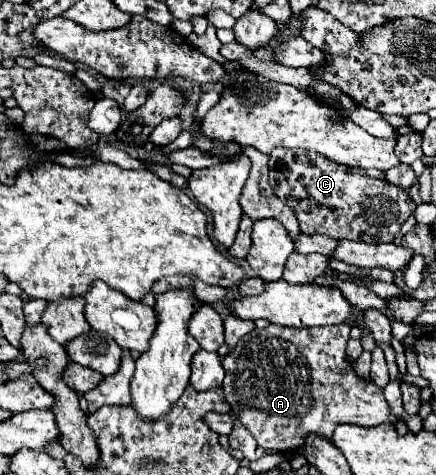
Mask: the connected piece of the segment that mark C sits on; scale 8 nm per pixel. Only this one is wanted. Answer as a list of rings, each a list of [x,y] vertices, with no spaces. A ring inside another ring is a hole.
[[[275,148],[269,156],[269,184],[275,196],[295,212],[301,232],[307,236],[327,234],[335,240],[393,242],[417,208],[403,188],[387,182],[385,172],[337,164],[313,150],[295,154],[291,148]]]

